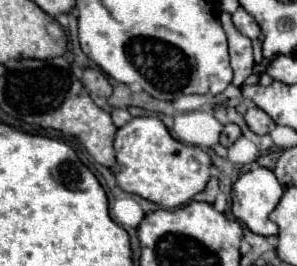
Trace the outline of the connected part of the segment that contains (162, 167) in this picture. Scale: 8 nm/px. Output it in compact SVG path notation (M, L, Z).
M157 116L133 118L115 134L117 164L113 166L119 186L135 196L159 204L161 208L179 208L195 194L205 190L211 178L211 158L197 146L185 146L171 138L169 130Z

